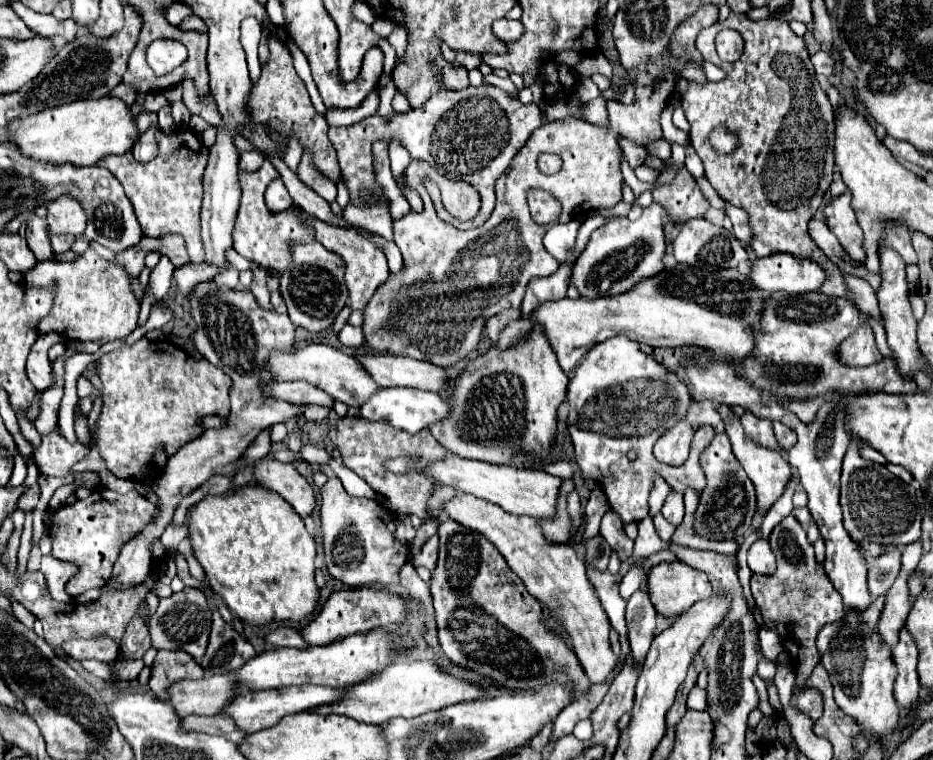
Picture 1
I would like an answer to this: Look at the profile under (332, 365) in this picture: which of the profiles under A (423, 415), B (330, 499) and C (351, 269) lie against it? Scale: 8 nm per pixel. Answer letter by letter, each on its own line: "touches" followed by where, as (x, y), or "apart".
A: touches (370, 396)
B: apart
C: apart

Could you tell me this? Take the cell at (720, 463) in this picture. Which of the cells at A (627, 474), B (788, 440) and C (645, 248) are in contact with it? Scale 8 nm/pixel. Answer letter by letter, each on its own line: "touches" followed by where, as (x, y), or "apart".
A: touches (701, 467)
B: apart
C: apart

